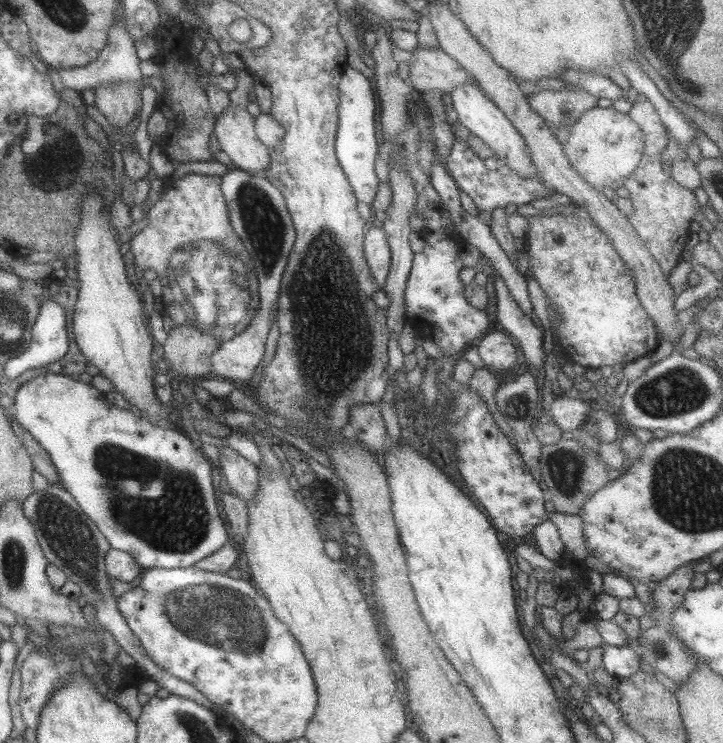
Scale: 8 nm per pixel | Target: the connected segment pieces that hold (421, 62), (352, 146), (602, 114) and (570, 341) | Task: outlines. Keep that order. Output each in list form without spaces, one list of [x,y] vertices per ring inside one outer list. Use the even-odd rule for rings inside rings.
[[[393,44],[391,55],[395,62],[407,62],[407,64],[409,64],[407,81],[416,91],[439,90],[443,93],[444,97],[447,98],[453,87],[465,83],[473,83],[475,87],[479,87],[477,82],[461,68],[459,62],[455,62],[453,58],[439,48],[421,48],[417,49],[417,51],[404,51]]]
[[[346,65],[338,82],[337,130],[334,151],[339,166],[351,186],[356,201],[370,206],[375,199],[379,181],[373,171],[377,161],[377,136],[375,136],[375,94],[371,80]]]
[[[593,106],[585,110],[571,126],[557,128],[549,125],[549,129],[555,133],[557,142],[561,145],[567,161],[573,165],[573,169],[586,184],[598,192],[605,186],[614,190],[622,187],[639,165],[645,147],[639,126],[627,114],[617,112],[611,106],[606,108]]]
[[[575,206],[576,211],[574,214],[568,214],[567,216],[533,216],[530,218],[530,224],[528,225],[528,232],[525,234],[526,250],[525,255],[529,255],[529,271],[534,279],[539,284],[540,289],[545,293],[546,299],[549,299],[551,307],[555,307],[556,312],[562,319],[558,328],[555,330],[557,344],[561,347],[564,356],[567,356],[568,363],[580,364],[586,368],[599,368],[600,366],[613,366],[613,364],[621,363],[622,365],[627,362],[633,362],[636,358],[649,355],[657,348],[658,336],[653,322],[645,314],[645,310],[637,295],[635,294],[635,279],[633,279],[633,273],[629,269],[625,268],[625,264],[619,259],[617,252],[613,249],[609,238],[605,233],[595,225],[595,222],[588,216],[588,213],[581,206]]]

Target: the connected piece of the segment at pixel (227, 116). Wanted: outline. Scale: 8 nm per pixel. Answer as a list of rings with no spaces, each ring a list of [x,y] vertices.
[[[229,102],[226,109],[214,119],[212,130],[221,150],[230,158],[231,167],[245,170],[252,176],[265,179],[265,170],[269,166],[270,150],[257,140],[254,133],[254,117],[246,109]]]

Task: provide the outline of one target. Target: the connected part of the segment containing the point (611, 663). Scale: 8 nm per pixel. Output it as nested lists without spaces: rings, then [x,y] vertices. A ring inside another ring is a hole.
[[[602,643],[601,668],[618,679],[639,671],[639,651],[635,645],[611,646]]]

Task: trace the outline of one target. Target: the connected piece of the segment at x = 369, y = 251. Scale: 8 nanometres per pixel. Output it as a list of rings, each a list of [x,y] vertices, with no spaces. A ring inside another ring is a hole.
[[[368,223],[362,248],[365,263],[369,267],[369,274],[373,282],[381,289],[390,269],[390,251],[385,232]]]

